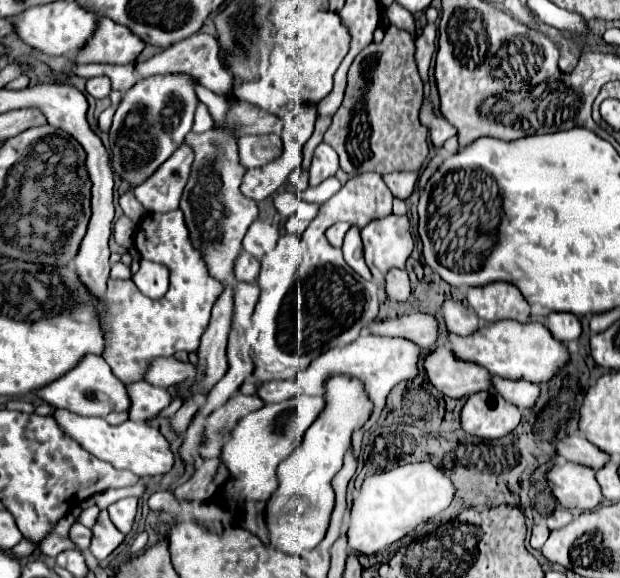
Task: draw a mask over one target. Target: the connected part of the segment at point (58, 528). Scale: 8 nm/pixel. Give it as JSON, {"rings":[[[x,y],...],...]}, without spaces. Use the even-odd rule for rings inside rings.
{"rings":[[[66,514],[66,516],[60,518],[60,520],[54,524],[54,528],[46,534],[46,538],[40,542],[40,550],[42,550],[46,556],[56,558],[62,550],[74,548],[74,544],[70,544],[70,540],[66,540],[66,532],[70,530],[70,524],[74,524],[74,516],[72,516],[72,514]]]}

